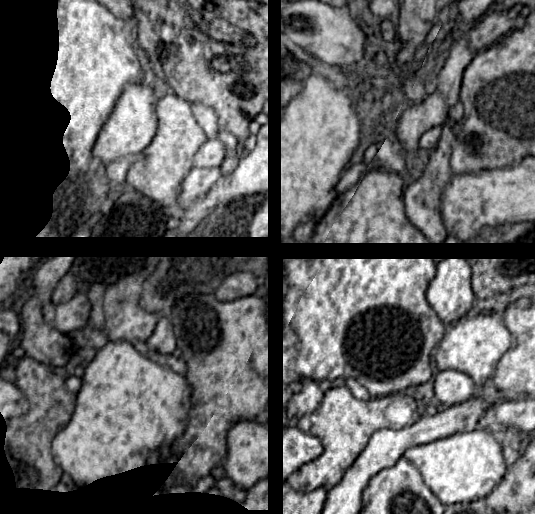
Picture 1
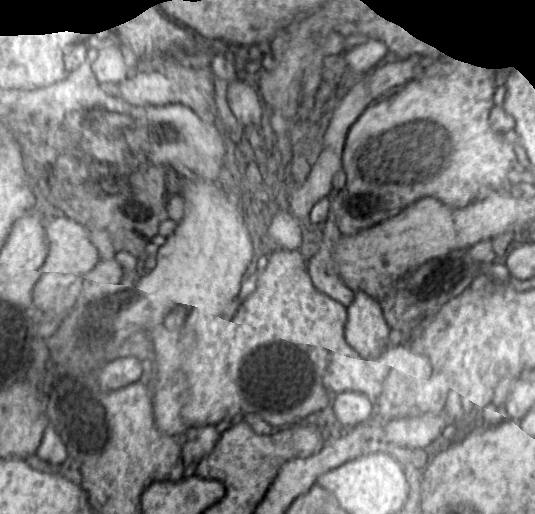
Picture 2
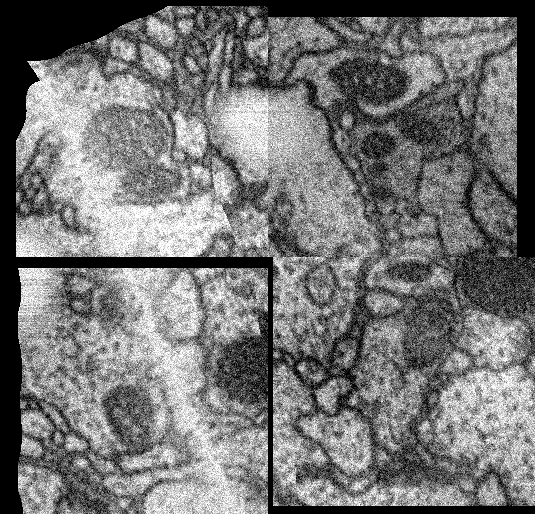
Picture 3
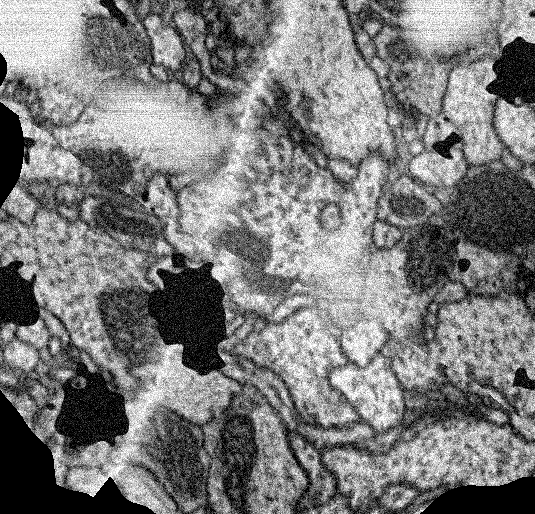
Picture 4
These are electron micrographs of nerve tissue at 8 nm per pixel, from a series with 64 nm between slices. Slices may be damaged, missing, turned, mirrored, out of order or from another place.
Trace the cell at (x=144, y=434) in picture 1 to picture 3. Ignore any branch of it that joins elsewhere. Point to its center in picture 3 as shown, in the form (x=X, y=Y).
(x=493, y=421)

